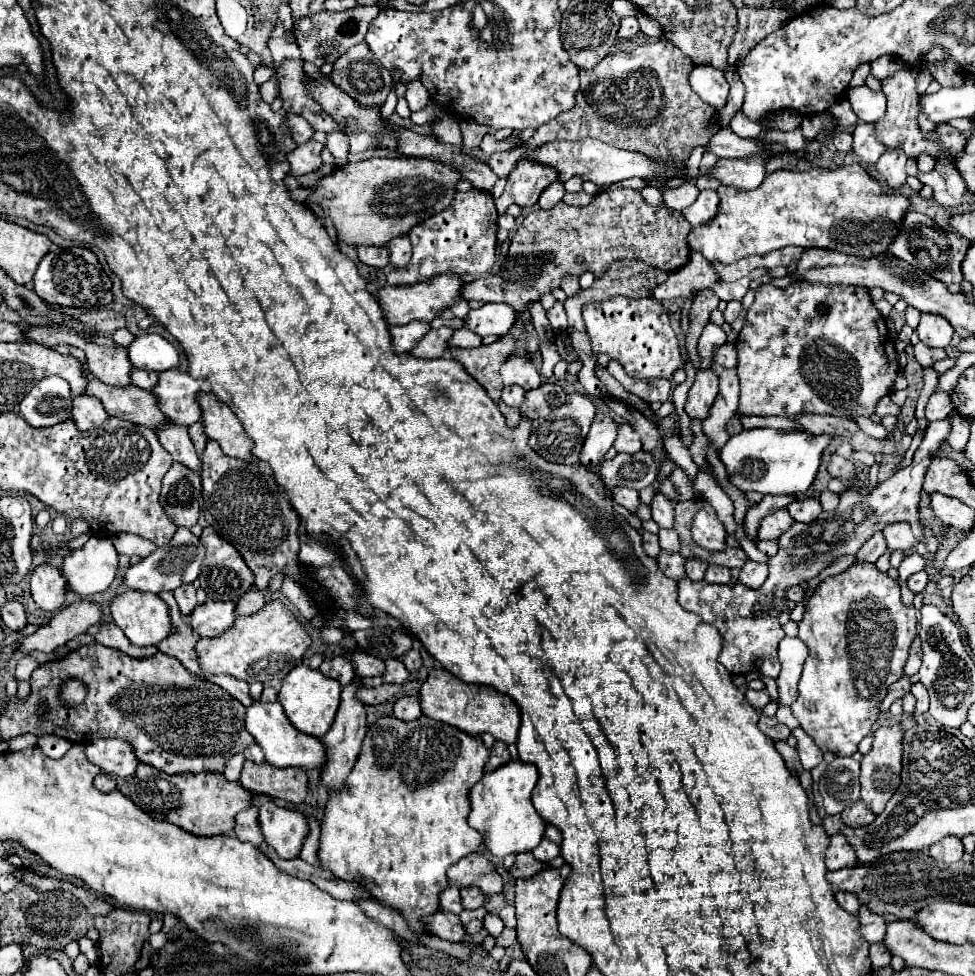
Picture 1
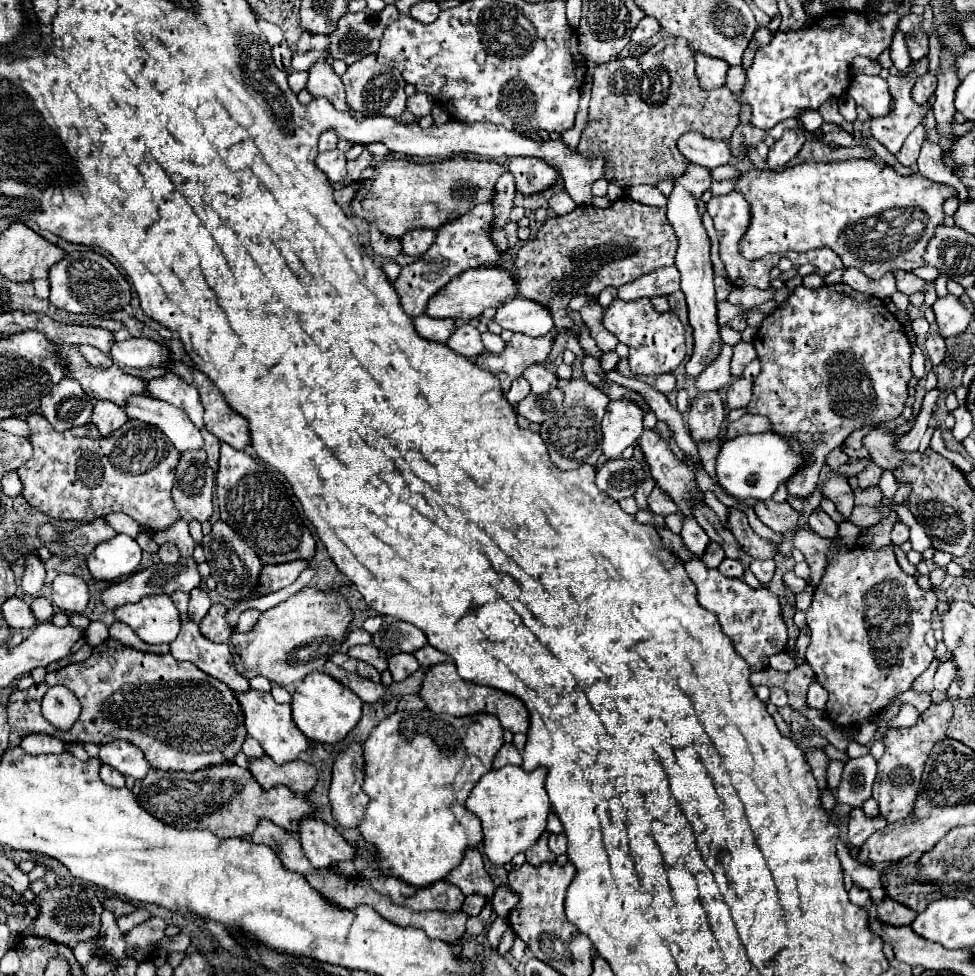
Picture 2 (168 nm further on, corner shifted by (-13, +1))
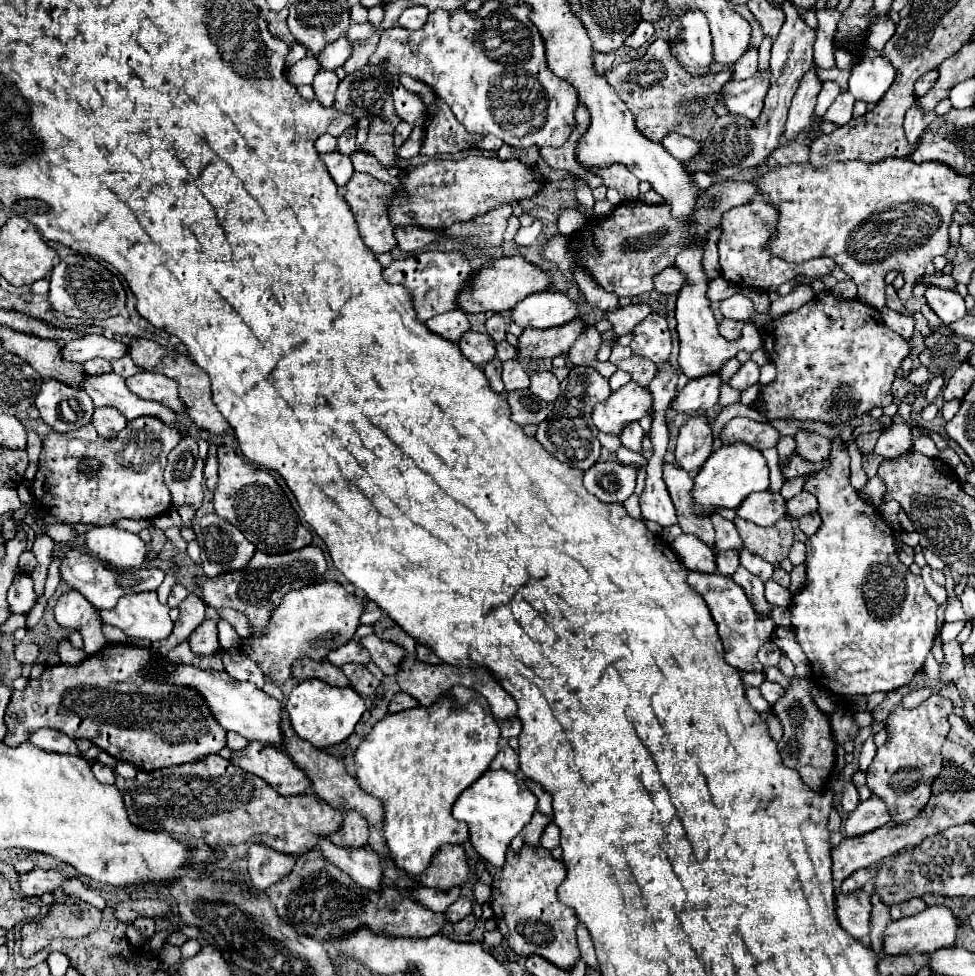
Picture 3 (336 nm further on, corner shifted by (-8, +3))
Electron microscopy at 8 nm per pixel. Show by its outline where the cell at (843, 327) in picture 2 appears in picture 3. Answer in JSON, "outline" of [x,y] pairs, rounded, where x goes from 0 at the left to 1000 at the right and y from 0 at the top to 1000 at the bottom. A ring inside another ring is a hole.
{"outline":[[[852,299],[838,301],[815,320],[778,336],[783,357],[797,377],[793,393],[781,398],[787,428],[871,432],[897,416],[916,412],[914,393],[934,352],[908,334],[902,318],[883,307],[863,309]]]}

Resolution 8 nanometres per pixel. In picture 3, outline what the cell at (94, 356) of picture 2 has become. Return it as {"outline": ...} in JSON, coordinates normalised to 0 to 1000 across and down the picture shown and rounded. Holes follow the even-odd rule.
{"outline":[[[95,367],[95,369],[87,371],[85,377],[87,377],[91,383],[110,383],[110,381],[116,379],[116,377],[114,377],[114,371],[108,369],[108,367]]]}

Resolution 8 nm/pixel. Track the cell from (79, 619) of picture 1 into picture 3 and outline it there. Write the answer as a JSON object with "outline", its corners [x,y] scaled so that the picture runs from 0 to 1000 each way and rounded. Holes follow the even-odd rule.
{"outline":[[[22,658],[22,660],[15,662],[15,674],[22,680],[34,680],[34,678],[38,678],[40,668],[42,666],[38,664],[38,660],[26,660],[26,658]]]}

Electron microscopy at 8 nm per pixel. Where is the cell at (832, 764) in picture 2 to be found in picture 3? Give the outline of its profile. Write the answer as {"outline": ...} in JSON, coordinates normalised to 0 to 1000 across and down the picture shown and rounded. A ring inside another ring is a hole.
{"outline":[[[871,801],[869,805],[867,805],[867,809],[865,809],[865,818],[863,818],[863,828],[867,830],[867,832],[873,832],[873,830],[877,830],[877,826],[881,824],[881,814],[879,814],[879,807],[877,807],[877,803],[875,801]]]}

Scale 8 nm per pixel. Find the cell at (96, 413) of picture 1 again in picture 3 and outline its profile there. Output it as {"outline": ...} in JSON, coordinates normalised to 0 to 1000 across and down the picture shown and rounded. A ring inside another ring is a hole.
{"outline":[[[97,418],[95,424],[95,436],[104,449],[116,449],[120,443],[124,443],[130,434],[130,428],[122,424],[118,418]]]}

